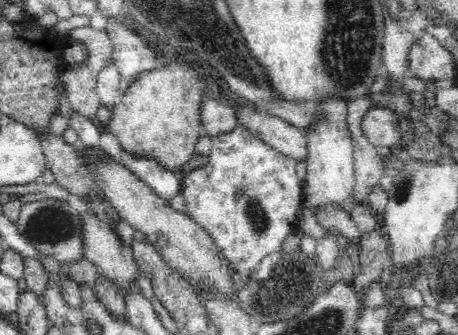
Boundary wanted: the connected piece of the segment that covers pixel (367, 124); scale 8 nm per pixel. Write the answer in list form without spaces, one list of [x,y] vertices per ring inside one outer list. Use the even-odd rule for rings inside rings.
[[[371,107],[363,116],[364,138],[376,148],[394,147],[400,141],[399,118],[390,108]]]

